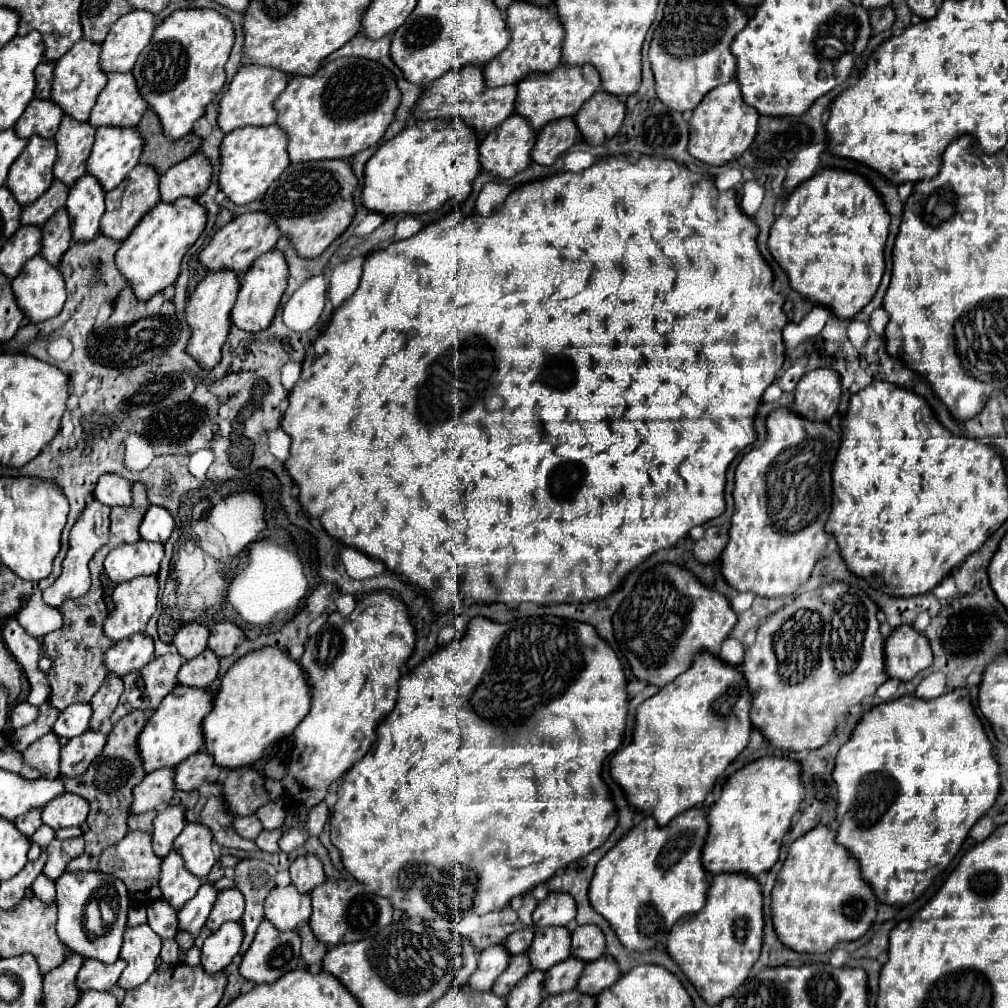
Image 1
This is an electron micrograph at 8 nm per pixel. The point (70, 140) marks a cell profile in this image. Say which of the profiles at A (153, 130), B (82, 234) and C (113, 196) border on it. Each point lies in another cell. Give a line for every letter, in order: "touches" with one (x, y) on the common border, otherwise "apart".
A: apart
B: touches (76, 181)
C: apart

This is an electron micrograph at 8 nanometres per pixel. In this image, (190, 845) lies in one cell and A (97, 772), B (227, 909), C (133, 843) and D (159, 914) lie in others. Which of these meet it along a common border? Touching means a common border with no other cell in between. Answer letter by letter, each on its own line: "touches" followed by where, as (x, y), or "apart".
A: apart
B: apart
C: apart
D: apart

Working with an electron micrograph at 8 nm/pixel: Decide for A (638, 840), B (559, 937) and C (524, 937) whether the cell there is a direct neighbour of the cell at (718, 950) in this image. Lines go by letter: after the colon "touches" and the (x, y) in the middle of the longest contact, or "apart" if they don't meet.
A: touches (688, 914)
B: apart
C: apart

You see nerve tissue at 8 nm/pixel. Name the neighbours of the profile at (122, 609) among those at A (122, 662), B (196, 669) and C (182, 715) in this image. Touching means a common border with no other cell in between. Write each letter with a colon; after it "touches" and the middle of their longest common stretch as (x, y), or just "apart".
A: touches (129, 636)
B: apart
C: apart

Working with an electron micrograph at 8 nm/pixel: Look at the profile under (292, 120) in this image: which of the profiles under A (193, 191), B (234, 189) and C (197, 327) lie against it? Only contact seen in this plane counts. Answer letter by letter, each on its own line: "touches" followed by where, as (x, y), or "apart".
A: apart
B: touches (285, 142)
C: apart

